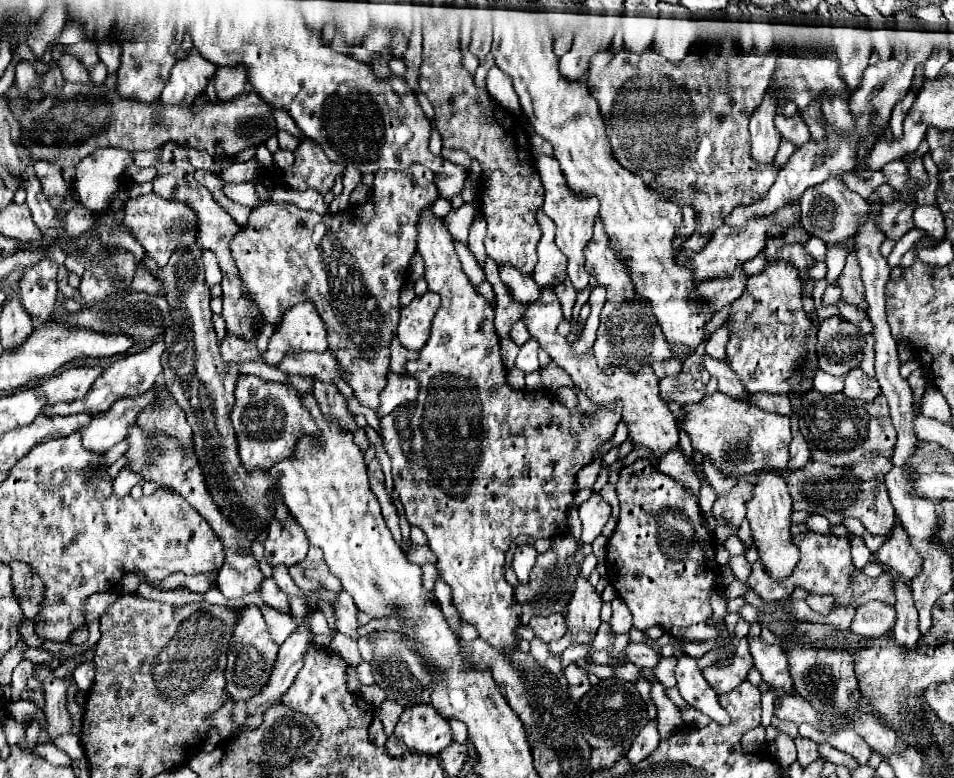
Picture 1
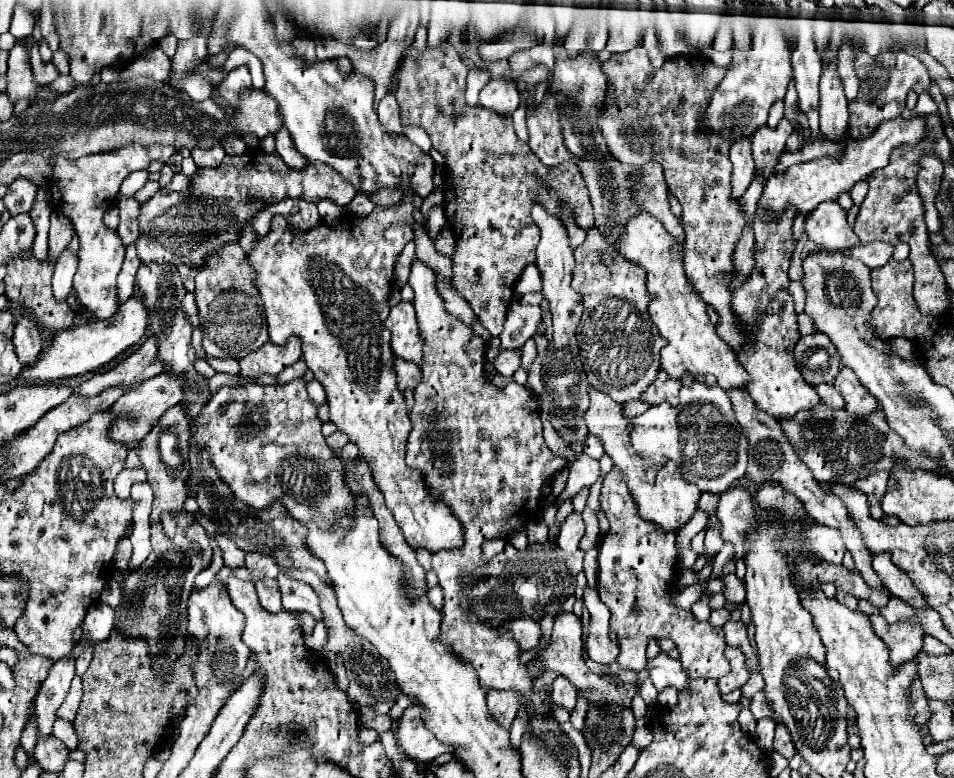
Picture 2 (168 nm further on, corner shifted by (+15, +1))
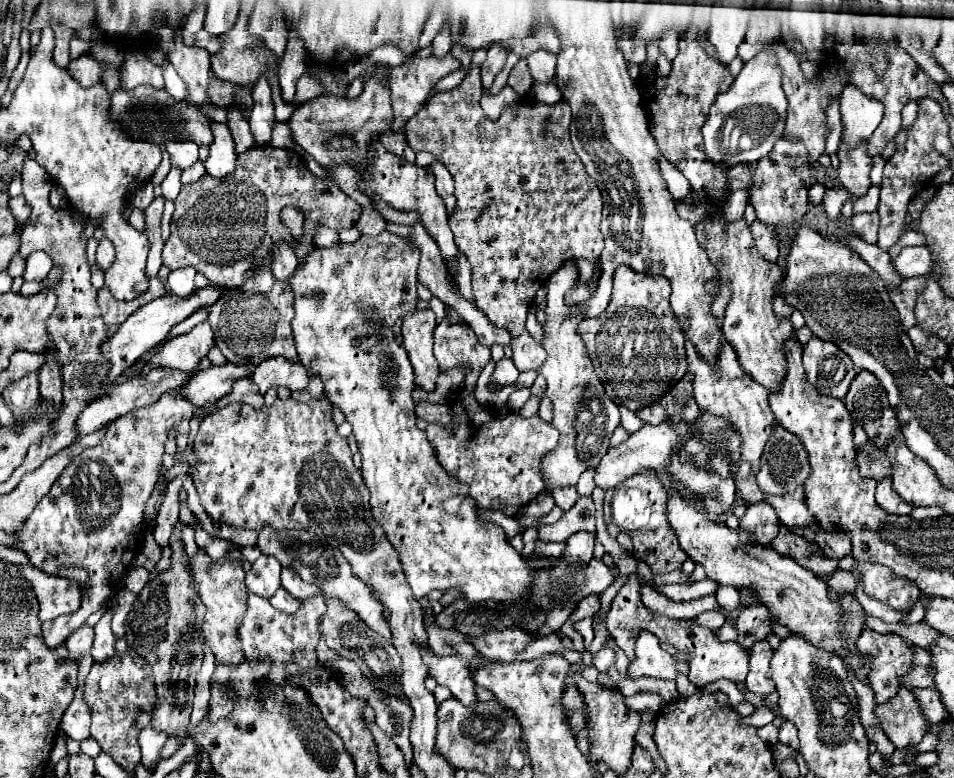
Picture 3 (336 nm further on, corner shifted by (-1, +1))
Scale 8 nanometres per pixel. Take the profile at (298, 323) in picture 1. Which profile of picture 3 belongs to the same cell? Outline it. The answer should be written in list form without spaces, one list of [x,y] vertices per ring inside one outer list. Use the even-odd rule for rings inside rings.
[[[276,357],[276,359],[264,359],[264,363],[260,363],[254,369],[252,379],[260,387],[260,393],[266,393],[268,387],[272,385],[288,387],[290,391],[304,389],[308,385],[310,375],[308,375],[308,367],[300,363],[292,363],[290,359],[284,357]]]

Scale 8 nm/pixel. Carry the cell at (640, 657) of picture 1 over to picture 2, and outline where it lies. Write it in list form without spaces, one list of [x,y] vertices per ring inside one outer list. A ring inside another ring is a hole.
[[[594,589],[584,591],[584,605],[590,611],[590,631],[588,631],[588,657],[596,663],[608,665],[616,661],[618,647],[614,641],[610,641],[608,633],[608,621],[610,621],[610,611],[600,603],[598,595]]]

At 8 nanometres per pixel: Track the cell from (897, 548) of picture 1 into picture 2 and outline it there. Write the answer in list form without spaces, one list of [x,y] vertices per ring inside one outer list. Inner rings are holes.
[[[878,555],[878,557],[874,557],[872,567],[878,573],[880,581],[884,583],[884,587],[888,587],[888,591],[894,597],[906,601],[912,607],[928,607],[924,595],[916,589],[916,585],[908,579],[908,575],[904,575],[904,571],[896,569],[896,565],[890,559],[890,555]]]

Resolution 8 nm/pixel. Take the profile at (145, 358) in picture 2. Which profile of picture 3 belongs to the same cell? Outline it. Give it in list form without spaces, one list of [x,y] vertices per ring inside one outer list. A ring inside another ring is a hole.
[[[204,321],[196,325],[190,333],[178,335],[174,339],[168,339],[164,345],[160,345],[158,353],[152,355],[152,359],[142,367],[140,373],[146,375],[148,371],[158,367],[192,373],[198,367],[200,359],[206,357],[212,345],[214,345],[214,335],[212,335],[210,323]]]

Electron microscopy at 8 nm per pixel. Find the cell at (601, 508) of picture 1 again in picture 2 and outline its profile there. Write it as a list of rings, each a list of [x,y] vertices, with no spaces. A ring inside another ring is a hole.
[[[570,513],[568,519],[564,521],[562,529],[560,529],[560,535],[558,535],[558,541],[556,545],[566,551],[566,553],[574,553],[578,549],[578,543],[580,543],[580,537],[584,535],[584,521],[582,521],[582,515],[578,513]]]

